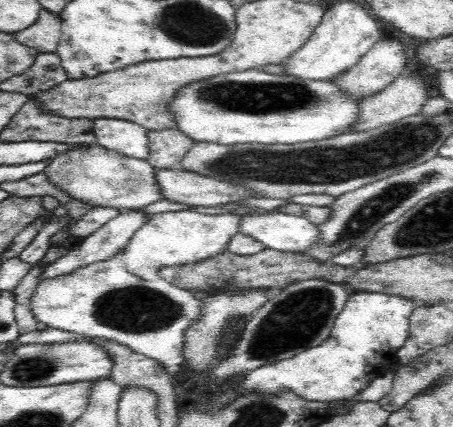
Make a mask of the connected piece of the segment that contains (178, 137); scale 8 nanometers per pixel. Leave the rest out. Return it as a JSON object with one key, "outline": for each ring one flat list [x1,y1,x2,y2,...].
{"outline":[[173,128,149,130,149,156,147,162,156,169,171,169,185,158,193,146,193,139]]}

